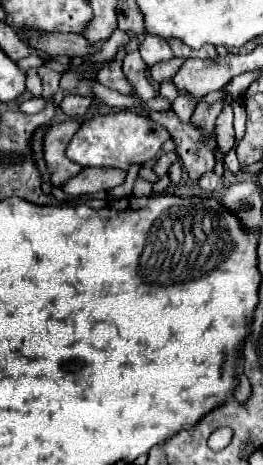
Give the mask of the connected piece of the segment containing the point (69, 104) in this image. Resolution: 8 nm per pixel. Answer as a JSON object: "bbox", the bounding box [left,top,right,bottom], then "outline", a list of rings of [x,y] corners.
{"bbox":[59,94,93,118],"outline":[[[69,94],[63,98],[63,102],[59,104],[59,108],[71,116],[71,118],[77,118],[77,116],[85,116],[89,106],[91,106],[93,98],[91,96],[77,96],[77,94]]]}

